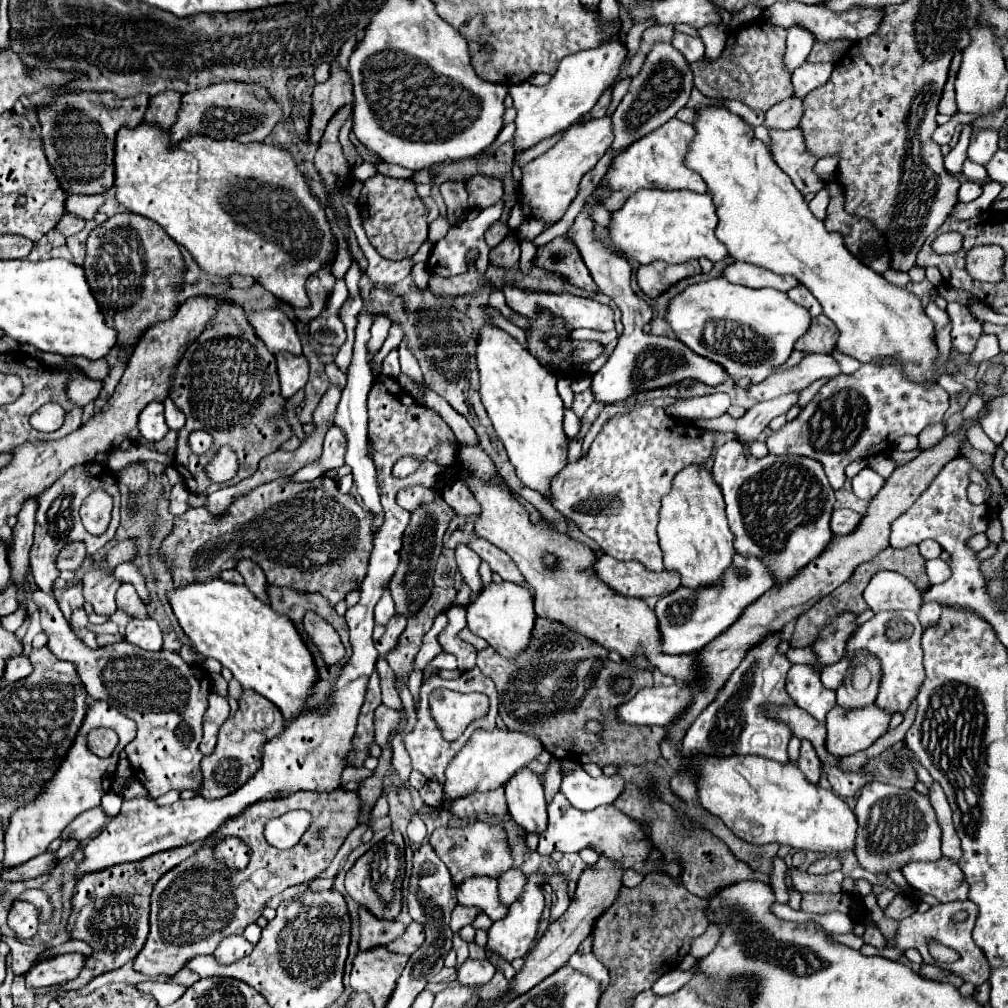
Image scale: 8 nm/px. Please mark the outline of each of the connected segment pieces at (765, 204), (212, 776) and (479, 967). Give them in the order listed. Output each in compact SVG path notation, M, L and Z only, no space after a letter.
M710 105L696 109L696 121L692 125L696 135L692 137L692 145L688 147L684 163L706 181L708 191L714 197L714 205L720 217L716 237L726 245L730 257L766 267L774 273L794 275L804 287L808 287L810 293L820 301L824 315L830 317L840 331L836 349L858 359L860 363L902 365L902 373L908 375L908 381L922 383L926 387L936 385L936 359L940 353L936 347L934 323L926 315L922 301L906 287L888 283L882 275L860 263L846 249L840 233L826 231L824 223L818 221L808 209L802 193L792 185L790 177L782 173L778 165L774 165L766 145L754 137L754 129L740 115L734 115L724 105Z
M244 689L238 699L238 711L234 713L234 717L228 717L226 723L220 727L216 751L202 759L202 775L204 775L202 795L206 799L220 799L240 789L260 769L264 743L282 733L282 729L284 729L284 717L276 709L276 705L268 703L268 699L260 697L258 693Z
M468 959L464 965L460 965L456 969L458 981L462 985L468 985L468 987L476 987L476 985L488 983L494 977L494 973L496 973L496 969L494 969L494 965L488 959L480 959L480 961Z

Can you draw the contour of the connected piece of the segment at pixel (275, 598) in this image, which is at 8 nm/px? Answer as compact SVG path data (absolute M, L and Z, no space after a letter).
M266 585L266 593L270 599L270 607L278 613L288 615L296 629L304 635L304 627L302 627L302 619L306 615L306 611L316 611L318 615L322 615L324 619L328 619L336 631L342 637L342 643L346 647L346 655L340 661L346 661L352 655L352 647L348 643L348 625L344 621L344 617L340 617L332 605L328 605L326 597L320 597L320 593L302 593L298 589L288 589L288 587L276 587L276 585Z

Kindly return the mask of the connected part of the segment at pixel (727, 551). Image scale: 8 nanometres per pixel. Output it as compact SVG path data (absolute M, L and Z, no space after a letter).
M688 465L676 473L670 493L662 497L658 537L664 551L664 567L678 571L684 587L696 589L718 583L722 571L732 565L734 545L724 507L722 491L704 465Z

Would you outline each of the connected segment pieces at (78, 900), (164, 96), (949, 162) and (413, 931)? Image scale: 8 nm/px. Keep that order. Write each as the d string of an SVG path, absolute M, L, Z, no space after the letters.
M202 841L156 853L144 861L128 863L128 865L116 865L112 869L104 869L98 873L84 875L72 893L72 913L68 917L66 931L70 939L80 939L90 943L94 947L94 953L86 957L86 965L80 969L78 977L72 981L64 981L60 985L54 985L50 991L58 995L58 991L78 991L86 987L96 975L102 975L106 971L118 969L124 963L132 961L140 949L144 947L144 941L148 937L148 915L150 915L150 893L156 885L156 881L172 867L180 865L184 859L194 855L202 847Z
M160 93L150 99L148 111L144 115L144 123L156 123L160 129L170 129L172 123L176 121L176 111L180 107L180 93Z
M964 125L964 131L960 135L958 145L944 157L944 167L950 173L960 173L962 171L962 163L966 161L966 147L968 147L968 135L970 135L970 127Z
M410 923L404 931L402 937L398 937L396 941L390 941L386 947L388 951L394 951L394 953L404 953L404 955L412 955L424 941L424 933L420 933L420 927L418 923Z

